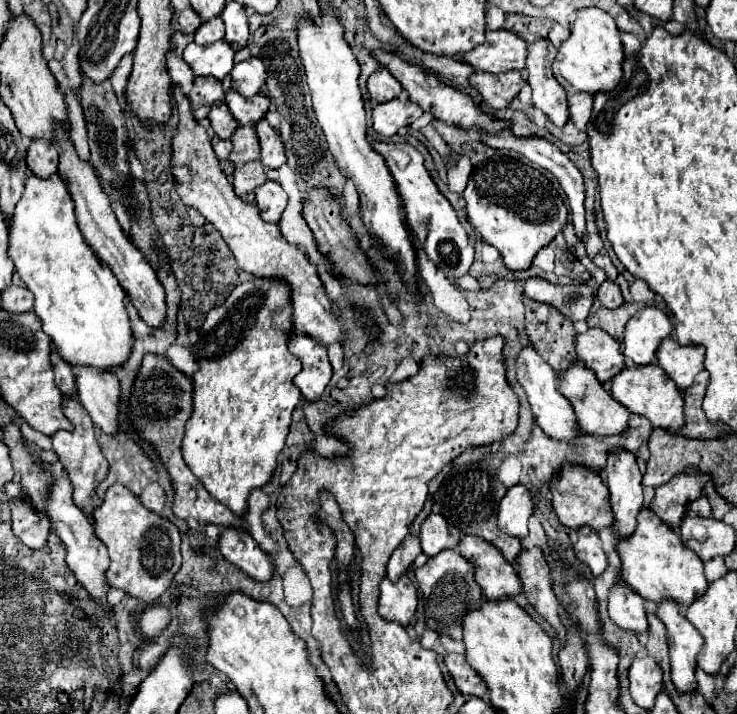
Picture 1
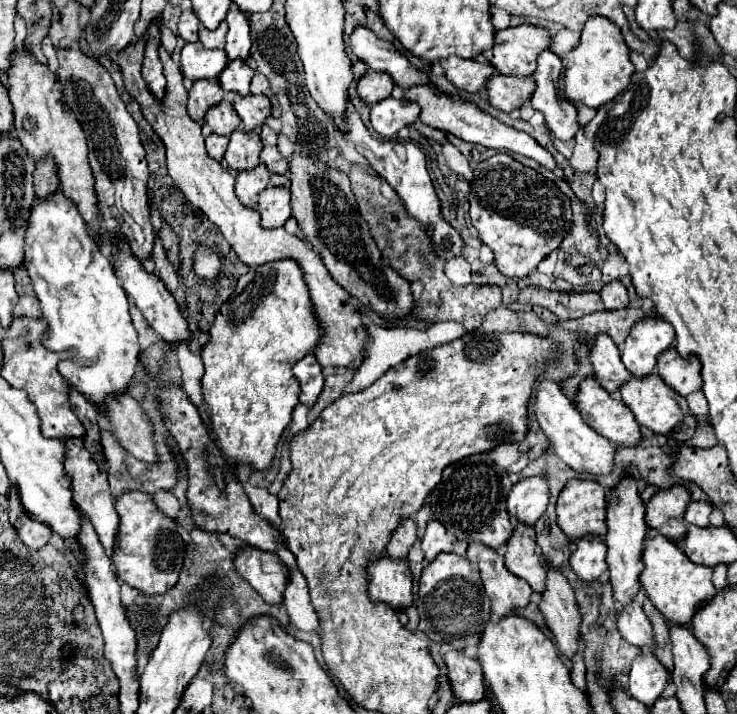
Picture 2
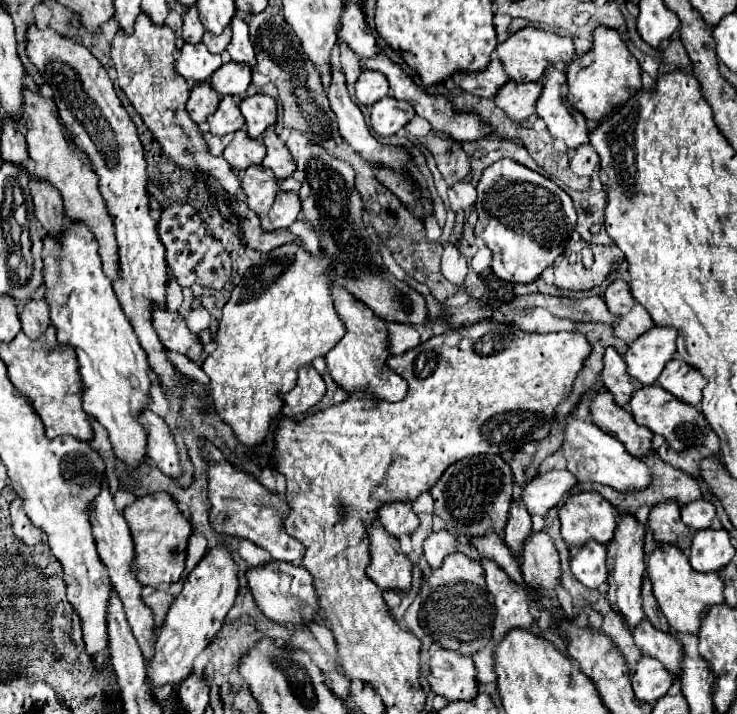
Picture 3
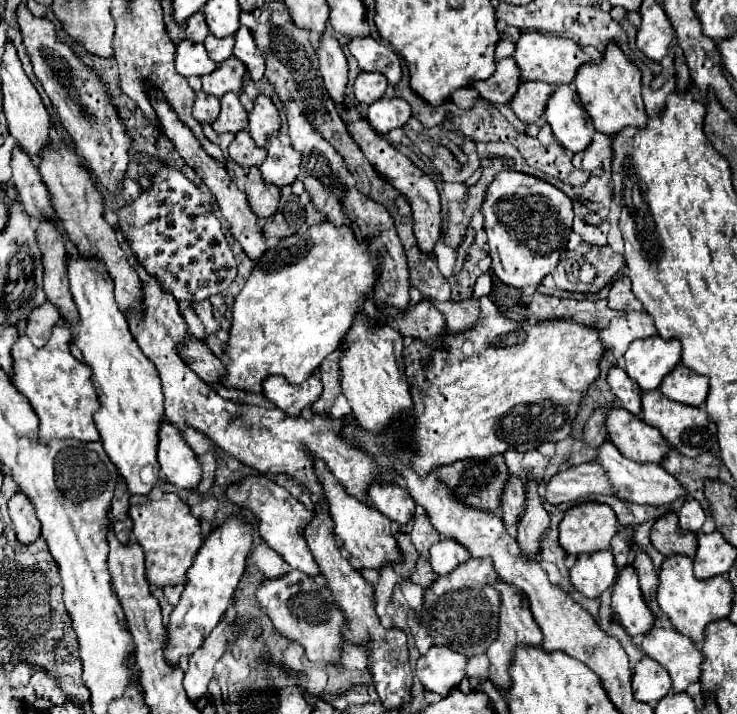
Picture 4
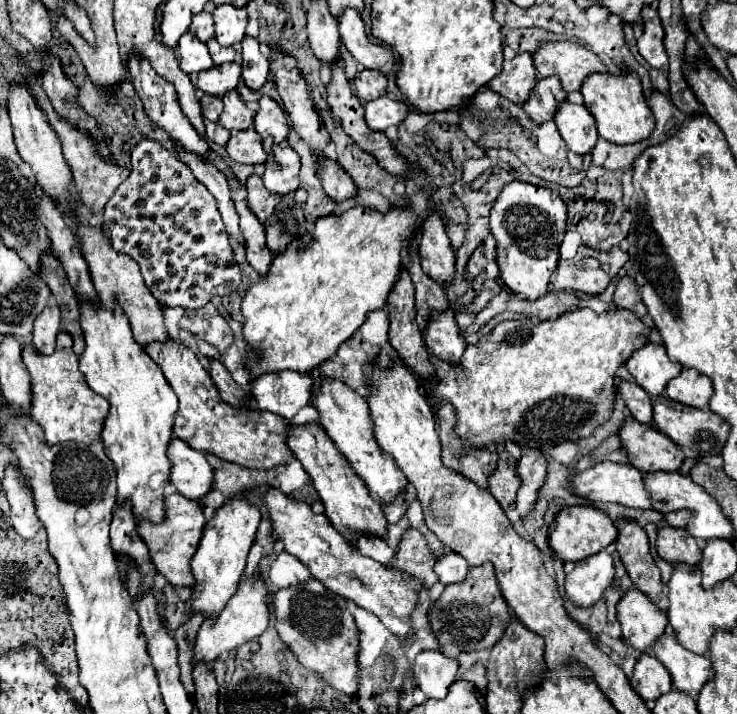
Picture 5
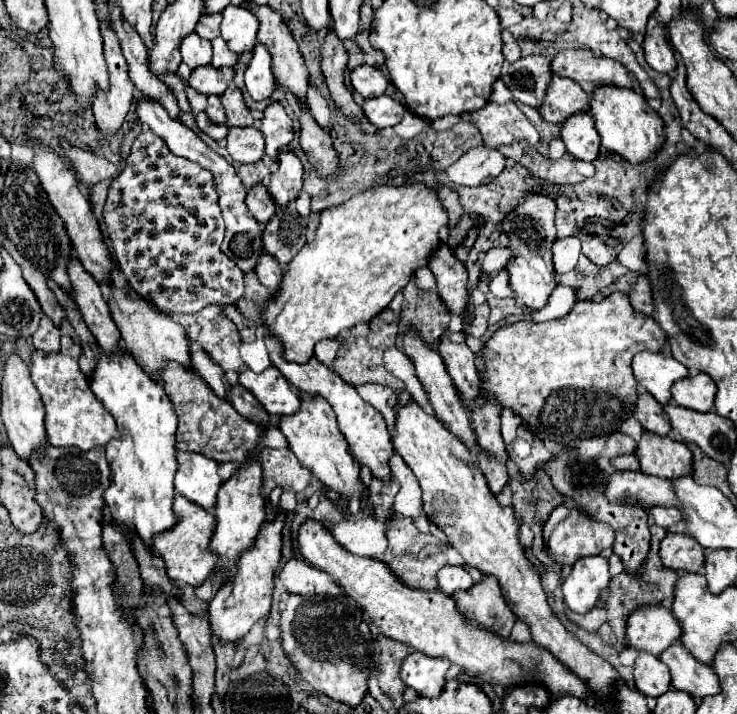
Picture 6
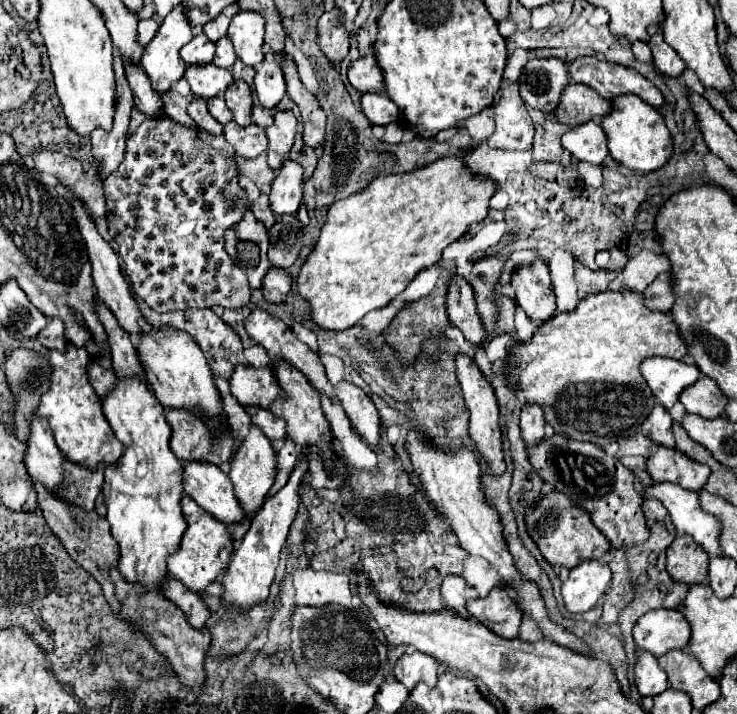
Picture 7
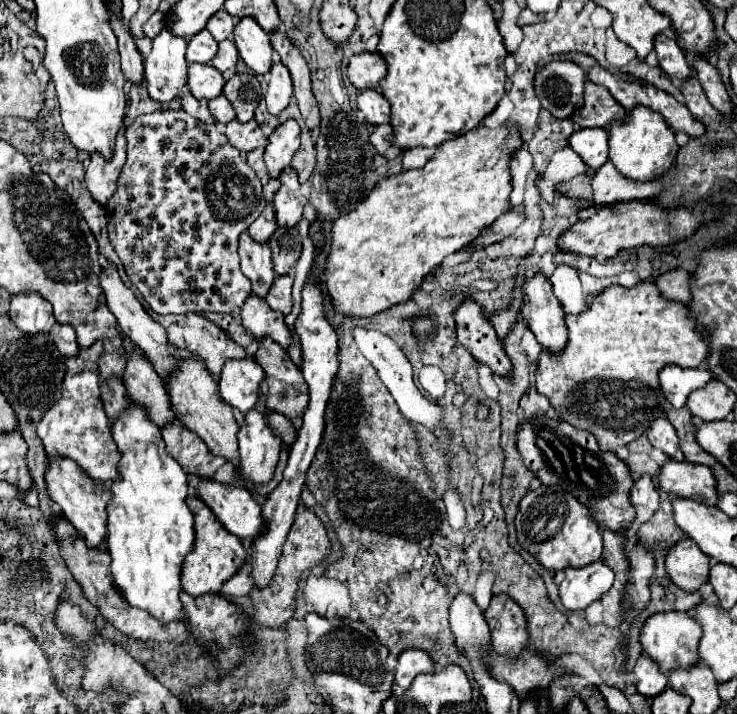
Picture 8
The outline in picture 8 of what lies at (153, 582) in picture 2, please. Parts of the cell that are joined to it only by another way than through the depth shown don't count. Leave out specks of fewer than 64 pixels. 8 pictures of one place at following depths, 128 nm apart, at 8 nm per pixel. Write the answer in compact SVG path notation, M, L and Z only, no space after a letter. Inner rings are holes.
M188 496L186 504L190 512L194 514L194 528L196 528L196 544L192 554L186 556L182 566L182 586L190 596L200 596L208 592L220 592L224 582L228 582L240 566L248 560L248 552L242 546L242 540L234 534L230 534L216 518L216 514L198 498Z

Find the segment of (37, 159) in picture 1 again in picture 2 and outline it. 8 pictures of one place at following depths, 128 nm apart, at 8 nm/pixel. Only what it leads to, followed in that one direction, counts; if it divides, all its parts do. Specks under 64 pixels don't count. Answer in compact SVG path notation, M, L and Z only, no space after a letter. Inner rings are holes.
M52 158L40 160L34 170L34 190L38 200L46 200L48 196L56 194L60 190L58 174L56 174L56 164Z

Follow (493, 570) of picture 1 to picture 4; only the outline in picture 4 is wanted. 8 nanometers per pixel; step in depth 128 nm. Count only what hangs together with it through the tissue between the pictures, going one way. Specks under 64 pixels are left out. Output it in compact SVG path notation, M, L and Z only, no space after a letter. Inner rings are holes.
M496 582L494 588L502 594L502 606L500 606L500 630L498 630L498 638L490 644L488 648L488 660L490 660L490 680L498 690L508 690L510 688L510 676L508 676L508 668L512 664L512 656L516 646L524 644L524 646L536 646L540 648L542 644L542 632L540 628L534 624L534 618L530 614L530 608L522 604L522 596L518 594L518 590L510 584L504 582Z

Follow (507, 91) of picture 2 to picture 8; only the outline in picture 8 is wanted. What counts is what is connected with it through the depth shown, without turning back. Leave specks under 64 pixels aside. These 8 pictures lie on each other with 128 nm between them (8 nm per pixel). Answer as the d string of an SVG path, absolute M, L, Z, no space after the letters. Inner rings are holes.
M588 82L584 98L586 98L584 108L576 110L576 114L572 116L572 120L580 128L592 128L592 126L608 128L612 122L620 122L626 116L626 108L616 104L616 100L612 100L612 94L606 88Z

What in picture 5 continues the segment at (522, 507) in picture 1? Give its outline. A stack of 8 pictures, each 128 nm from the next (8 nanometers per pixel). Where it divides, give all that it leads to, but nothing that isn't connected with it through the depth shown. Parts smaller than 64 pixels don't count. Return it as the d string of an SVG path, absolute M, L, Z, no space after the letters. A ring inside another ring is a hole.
M600 462L596 464L594 468L586 470L586 472L580 472L572 478L572 484L570 488L596 502L616 502L616 504L622 504L622 506L628 506L628 508L640 508L640 510L652 510L652 500L650 500L650 494L644 486L644 474L640 470L636 470L634 466L624 466L624 464L614 464L614 462Z

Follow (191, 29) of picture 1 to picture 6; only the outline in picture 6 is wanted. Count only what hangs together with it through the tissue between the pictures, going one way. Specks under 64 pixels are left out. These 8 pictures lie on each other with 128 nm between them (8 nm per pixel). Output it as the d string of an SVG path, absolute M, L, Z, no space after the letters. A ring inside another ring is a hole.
M202 14L200 22L196 24L196 34L206 40L214 40L216 36L220 36L220 22L222 14Z

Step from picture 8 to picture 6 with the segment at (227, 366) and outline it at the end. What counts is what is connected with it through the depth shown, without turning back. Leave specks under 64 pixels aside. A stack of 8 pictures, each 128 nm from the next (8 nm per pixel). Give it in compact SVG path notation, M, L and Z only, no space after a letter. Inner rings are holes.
M274 366L266 368L260 374L252 370L244 370L238 376L238 384L248 392L252 392L268 414L284 416L300 410L298 394L290 388L288 380Z

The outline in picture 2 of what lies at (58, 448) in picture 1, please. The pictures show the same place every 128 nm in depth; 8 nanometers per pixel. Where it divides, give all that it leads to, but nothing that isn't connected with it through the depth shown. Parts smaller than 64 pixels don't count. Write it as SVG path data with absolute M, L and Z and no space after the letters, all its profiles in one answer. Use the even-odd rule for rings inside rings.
M68 440L68 460L66 460L66 472L72 476L72 488L74 488L74 502L80 508L80 512L92 522L108 558L114 556L116 550L116 532L118 532L118 512L112 504L112 496L110 496L110 488L108 488L108 474L102 472L100 466L100 458L94 458L86 448L84 448L84 440Z

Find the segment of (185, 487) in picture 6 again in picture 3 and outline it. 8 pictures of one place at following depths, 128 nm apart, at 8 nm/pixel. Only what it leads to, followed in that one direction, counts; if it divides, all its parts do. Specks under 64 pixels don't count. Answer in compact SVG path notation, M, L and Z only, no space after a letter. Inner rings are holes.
M144 410L138 418L148 430L148 458L160 468L168 478L182 476L178 446L168 424L156 416L152 410Z

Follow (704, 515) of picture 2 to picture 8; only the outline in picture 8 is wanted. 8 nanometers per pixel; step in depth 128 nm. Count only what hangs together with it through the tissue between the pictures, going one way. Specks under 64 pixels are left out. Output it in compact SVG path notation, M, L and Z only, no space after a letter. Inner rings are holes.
M644 474L634 482L630 490L630 502L636 506L648 506L650 510L658 510L658 490L650 474Z

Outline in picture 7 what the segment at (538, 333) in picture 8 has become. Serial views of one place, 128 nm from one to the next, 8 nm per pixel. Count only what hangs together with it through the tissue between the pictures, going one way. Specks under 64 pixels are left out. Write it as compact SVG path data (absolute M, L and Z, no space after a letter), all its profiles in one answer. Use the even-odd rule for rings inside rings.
M536 258L532 266L520 268L512 276L512 286L516 290L518 306L526 312L526 316L532 322L542 324L554 316L556 312L554 288L550 282L548 266L540 258Z

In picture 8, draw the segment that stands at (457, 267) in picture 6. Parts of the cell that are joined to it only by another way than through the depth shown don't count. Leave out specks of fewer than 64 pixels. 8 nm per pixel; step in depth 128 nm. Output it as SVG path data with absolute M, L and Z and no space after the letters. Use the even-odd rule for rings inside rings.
M464 300L464 304L456 310L456 328L460 344L464 344L478 362L490 366L496 376L512 376L512 362L480 306L472 300Z

